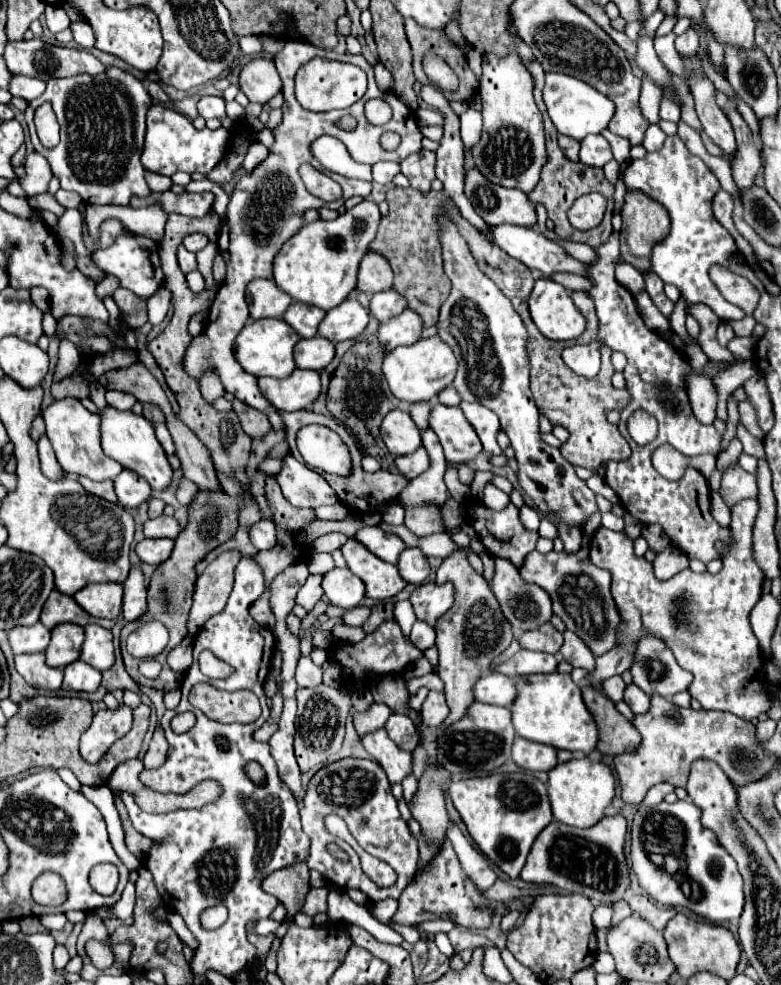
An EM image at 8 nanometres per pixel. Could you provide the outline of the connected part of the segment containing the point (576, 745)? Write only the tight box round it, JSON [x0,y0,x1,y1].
[511,673,599,755]

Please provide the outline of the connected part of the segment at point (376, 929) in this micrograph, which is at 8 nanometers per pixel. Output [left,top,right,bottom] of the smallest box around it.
[327,891,403,945]

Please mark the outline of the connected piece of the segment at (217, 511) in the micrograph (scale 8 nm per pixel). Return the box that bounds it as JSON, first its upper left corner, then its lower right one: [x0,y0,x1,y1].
[121,491,243,693]

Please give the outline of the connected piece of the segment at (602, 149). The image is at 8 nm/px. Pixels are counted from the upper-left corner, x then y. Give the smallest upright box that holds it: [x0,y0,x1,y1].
[581,135,611,167]

